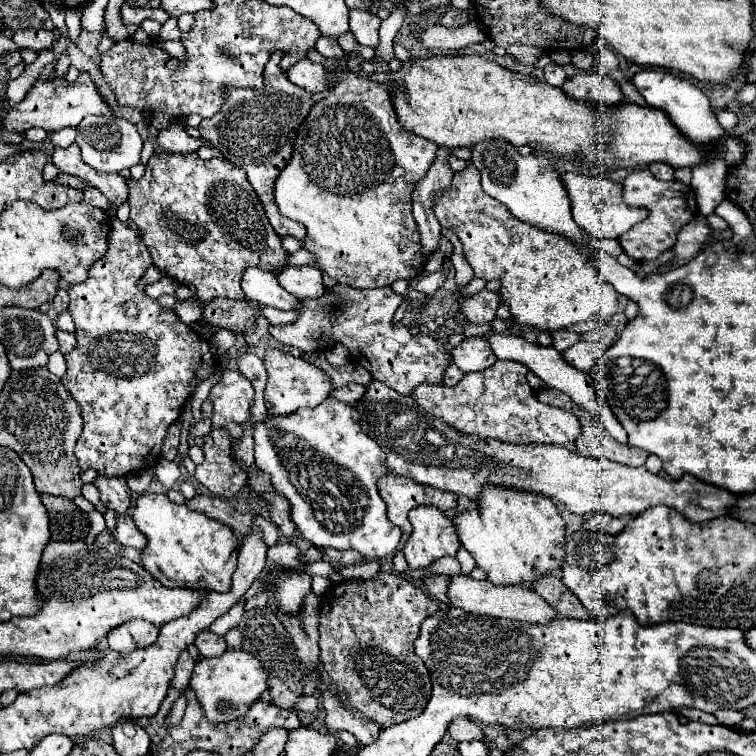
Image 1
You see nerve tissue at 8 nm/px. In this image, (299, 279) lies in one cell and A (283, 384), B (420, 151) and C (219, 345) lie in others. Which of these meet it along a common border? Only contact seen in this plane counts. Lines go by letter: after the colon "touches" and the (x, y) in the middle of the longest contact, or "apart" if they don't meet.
A: apart
B: touches (318, 267)
C: apart

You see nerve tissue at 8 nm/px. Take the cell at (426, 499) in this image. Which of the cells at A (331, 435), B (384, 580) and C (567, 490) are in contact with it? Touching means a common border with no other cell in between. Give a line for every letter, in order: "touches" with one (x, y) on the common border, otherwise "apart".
A: touches (386, 505)
B: apart
C: touches (423, 483)

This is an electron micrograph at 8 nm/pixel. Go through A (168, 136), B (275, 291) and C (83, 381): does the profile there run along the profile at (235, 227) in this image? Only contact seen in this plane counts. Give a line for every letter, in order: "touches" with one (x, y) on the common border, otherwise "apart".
A: touches (178, 152)
B: touches (244, 271)
C: touches (146, 247)

